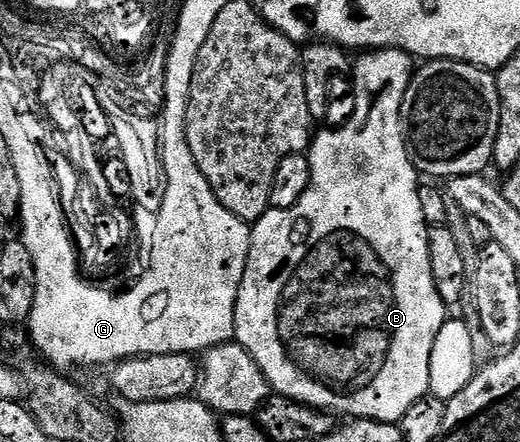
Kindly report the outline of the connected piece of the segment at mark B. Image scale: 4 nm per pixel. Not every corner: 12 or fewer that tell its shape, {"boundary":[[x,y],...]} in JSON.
{"boundary":[[374,50],[299,204],[249,231],[235,341],[270,387],[400,423],[447,320]]}

